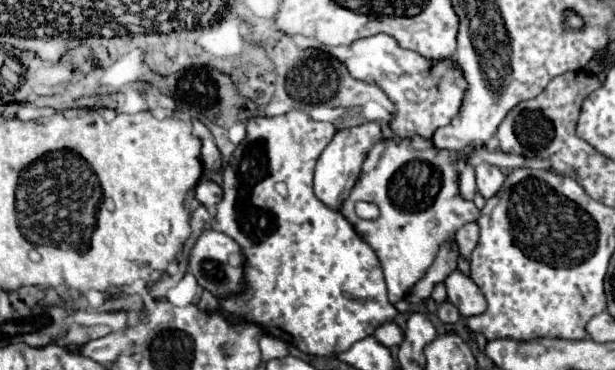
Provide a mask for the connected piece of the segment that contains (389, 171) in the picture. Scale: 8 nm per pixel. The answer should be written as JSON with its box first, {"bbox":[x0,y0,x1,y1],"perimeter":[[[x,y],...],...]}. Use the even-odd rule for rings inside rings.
{"bbox":[340,135,480,303],"perimeter":[[[418,135],[416,139],[380,139],[368,153],[362,165],[360,177],[340,211],[354,225],[360,237],[376,251],[384,269],[390,303],[404,299],[406,293],[414,287],[414,283],[426,275],[442,243],[454,239],[456,231],[466,223],[478,221],[480,209],[474,205],[474,201],[466,201],[458,191],[458,171],[460,171],[460,159],[456,159],[456,151],[440,151],[438,147],[434,147],[430,139],[420,139]],[[356,201],[376,203],[380,209],[380,217],[376,221],[360,219],[354,213]]]}

